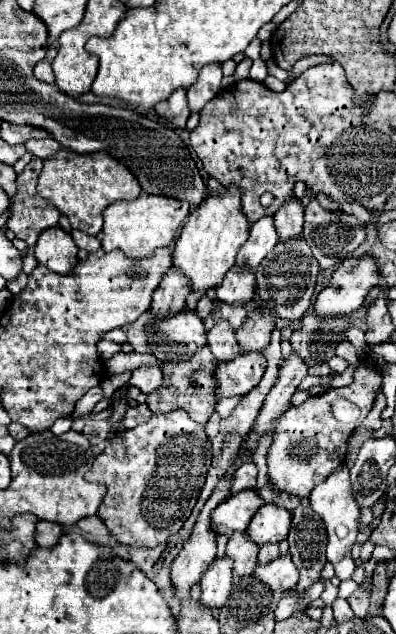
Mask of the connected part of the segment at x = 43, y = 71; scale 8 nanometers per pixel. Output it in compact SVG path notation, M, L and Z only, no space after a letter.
M51 58L49 60L41 60L37 66L35 66L35 76L37 76L37 80L41 80L41 82L51 82L51 84L55 84L55 76L53 76L53 68L51 68Z

